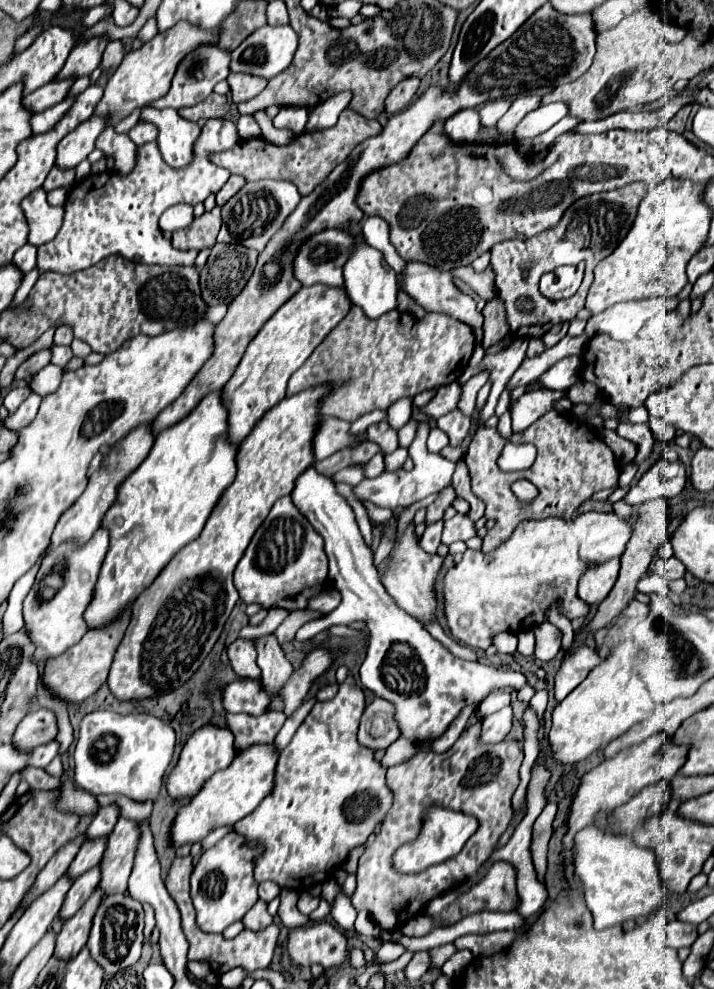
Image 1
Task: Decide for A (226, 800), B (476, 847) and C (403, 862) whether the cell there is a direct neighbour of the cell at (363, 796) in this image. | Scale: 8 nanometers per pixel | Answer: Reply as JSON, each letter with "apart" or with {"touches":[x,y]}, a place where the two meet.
{"A":{"touches":[263,798]},"B":{"touches":[394,796]},"C":"apart"}

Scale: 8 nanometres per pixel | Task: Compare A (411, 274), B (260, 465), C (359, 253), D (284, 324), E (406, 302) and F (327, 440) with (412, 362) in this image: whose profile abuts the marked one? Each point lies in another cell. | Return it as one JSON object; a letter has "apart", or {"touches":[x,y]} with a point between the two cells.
{"A":{"touches":[453,317]},"B":{"touches":[312,388]},"C":{"touches":[369,316]},"D":{"touches":[315,348]},"E":{"touches":[412,313]},"F":{"touches":[336,416]}}

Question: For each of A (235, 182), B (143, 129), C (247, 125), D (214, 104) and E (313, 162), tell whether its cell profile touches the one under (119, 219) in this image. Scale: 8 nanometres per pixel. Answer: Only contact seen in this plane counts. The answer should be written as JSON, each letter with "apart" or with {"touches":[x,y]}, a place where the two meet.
{"A":{"touches":[223,184]},"B":{"touches":[146,143]},"C":{"touches":[238,132]},"D":{"touches":[215,117]},"E":{"touches":[219,152]}}

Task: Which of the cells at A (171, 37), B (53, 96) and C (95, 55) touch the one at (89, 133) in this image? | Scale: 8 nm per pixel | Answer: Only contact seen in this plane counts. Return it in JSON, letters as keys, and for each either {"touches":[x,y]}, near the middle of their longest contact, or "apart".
{"A":{"touches":[103,117]},"B":"apart","C":"apart"}

